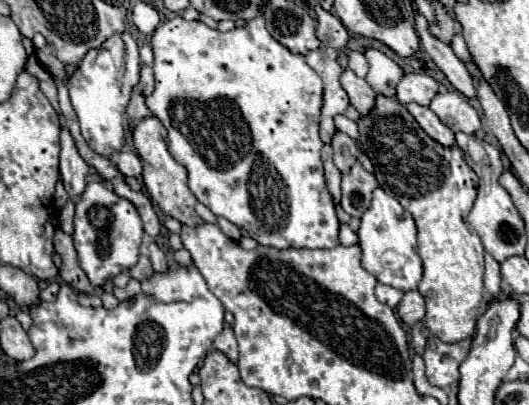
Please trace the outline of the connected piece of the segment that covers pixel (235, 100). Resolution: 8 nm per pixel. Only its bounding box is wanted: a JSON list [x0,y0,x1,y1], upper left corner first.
[145,17,339,249]

